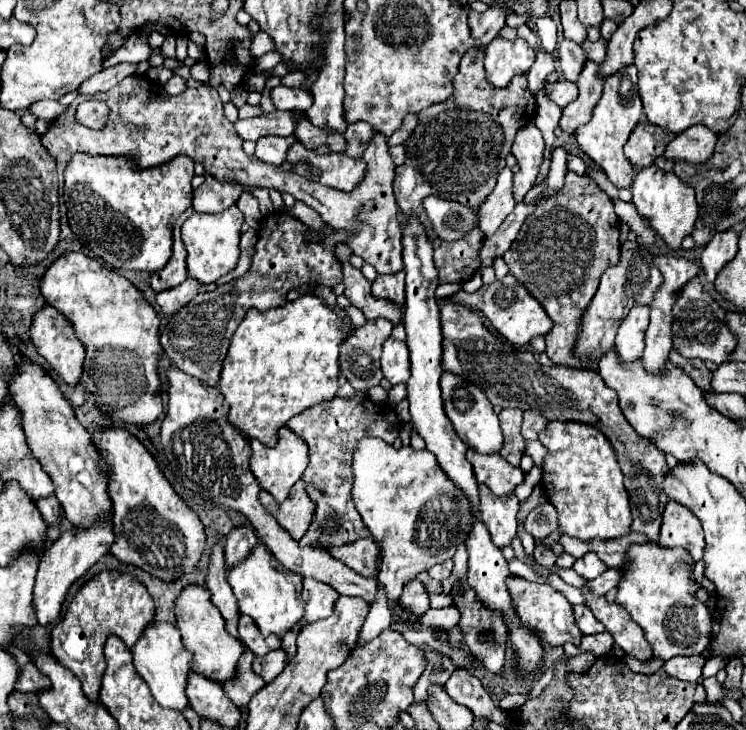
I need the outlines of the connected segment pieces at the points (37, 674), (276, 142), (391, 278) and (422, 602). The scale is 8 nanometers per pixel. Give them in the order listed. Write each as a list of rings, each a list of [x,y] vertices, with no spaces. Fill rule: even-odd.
[[[12,646],[12,650],[10,650],[12,654],[14,654],[14,658],[18,660],[18,664],[20,664],[20,678],[18,678],[18,682],[16,682],[16,690],[20,690],[20,692],[42,692],[42,690],[50,690],[50,680],[48,680],[48,676],[46,674],[42,674],[36,666],[34,666],[34,662],[32,662],[32,658],[30,656],[26,656],[20,648],[16,648],[16,646]]]
[[[264,136],[256,142],[256,158],[260,158],[262,162],[280,166],[286,160],[286,150],[292,144],[292,136],[290,138],[280,138],[280,136]]]
[[[404,272],[378,274],[376,282],[372,282],[372,294],[404,306]]]
[[[412,580],[404,586],[404,594],[400,598],[402,602],[402,610],[408,614],[408,616],[424,616],[430,608],[430,602],[428,602],[428,592],[424,588],[424,584],[420,580]]]

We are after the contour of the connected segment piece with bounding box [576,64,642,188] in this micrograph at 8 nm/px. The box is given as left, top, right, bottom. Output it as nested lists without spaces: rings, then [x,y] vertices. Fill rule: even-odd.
[[[630,64],[624,70],[610,74],[604,80],[604,92],[600,102],[596,104],[596,110],[592,112],[592,118],[588,124],[580,126],[576,130],[576,140],[582,152],[586,152],[598,166],[604,168],[606,176],[612,180],[616,188],[630,188],[632,184],[632,166],[622,154],[622,146],[628,140],[628,134],[638,124],[642,114],[642,102],[638,96],[638,78],[636,78],[636,66]]]

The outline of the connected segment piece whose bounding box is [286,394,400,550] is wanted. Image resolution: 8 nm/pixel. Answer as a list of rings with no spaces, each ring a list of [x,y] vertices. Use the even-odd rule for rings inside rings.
[[[358,394],[348,398],[334,396],[332,400],[310,406],[308,410],[290,418],[286,426],[296,432],[310,450],[310,464],[302,480],[306,484],[306,494],[312,498],[316,510],[310,528],[300,538],[300,546],[310,544],[314,548],[328,550],[328,546],[344,546],[348,542],[368,538],[368,528],[364,526],[350,494],[354,482],[352,452],[356,442],[364,436],[378,436],[392,444],[400,434],[400,420],[396,412],[388,406],[374,404],[366,394],[362,394],[362,398],[358,398]]]

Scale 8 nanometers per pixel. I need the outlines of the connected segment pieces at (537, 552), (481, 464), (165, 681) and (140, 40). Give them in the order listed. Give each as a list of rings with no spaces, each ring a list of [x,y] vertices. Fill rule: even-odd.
[[[536,544],[536,548],[534,548],[534,558],[536,558],[536,562],[540,562],[540,564],[546,566],[546,568],[550,568],[550,566],[556,562],[556,554],[554,554],[552,550],[546,550],[542,544]]]
[[[468,450],[468,460],[474,466],[478,480],[482,480],[496,496],[514,494],[516,486],[524,482],[524,472],[508,464],[500,454],[476,454]]]
[[[152,622],[144,630],[144,634],[136,642],[136,646],[132,648],[132,654],[134,654],[134,666],[136,666],[138,674],[150,686],[154,700],[162,708],[182,712],[184,708],[190,706],[190,702],[186,698],[186,686],[188,686],[188,674],[192,670],[192,654],[188,654],[188,650],[184,650],[182,638],[180,638],[180,632],[176,626],[170,626],[166,622],[160,622],[160,624]]]
[[[143,32],[134,33],[128,41],[120,47],[111,57],[104,59],[102,68],[107,69],[119,63],[136,64],[148,60],[150,55],[160,53],[160,48],[152,49],[148,45],[148,35]]]

